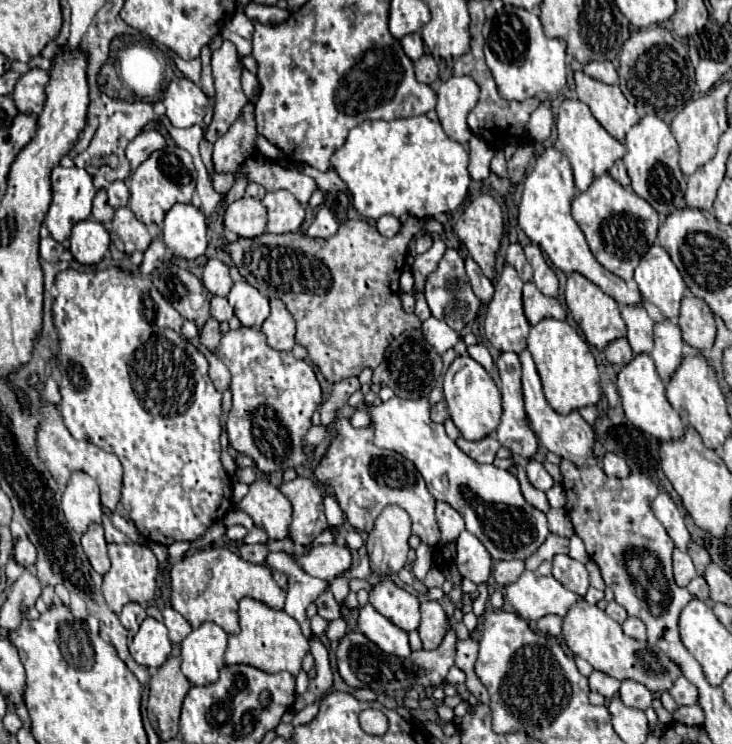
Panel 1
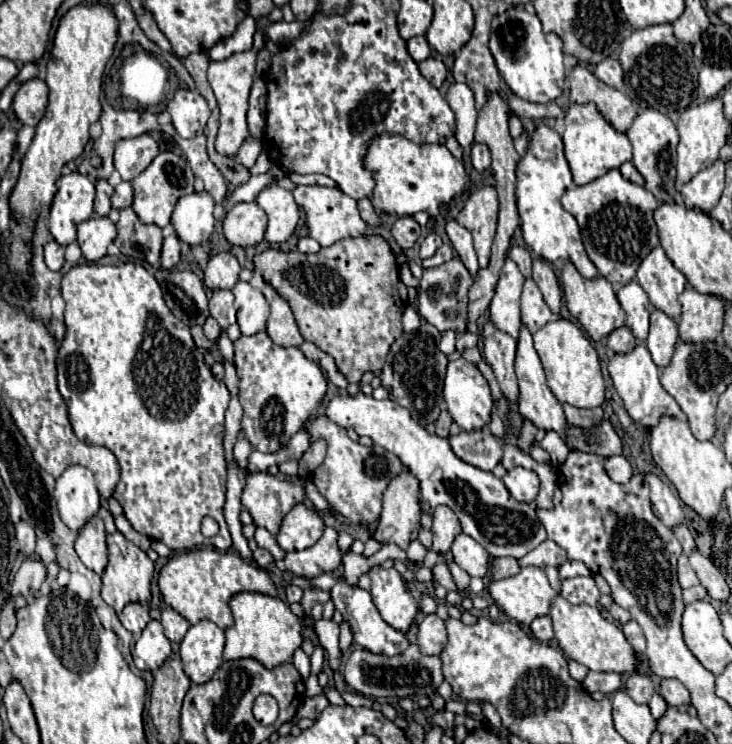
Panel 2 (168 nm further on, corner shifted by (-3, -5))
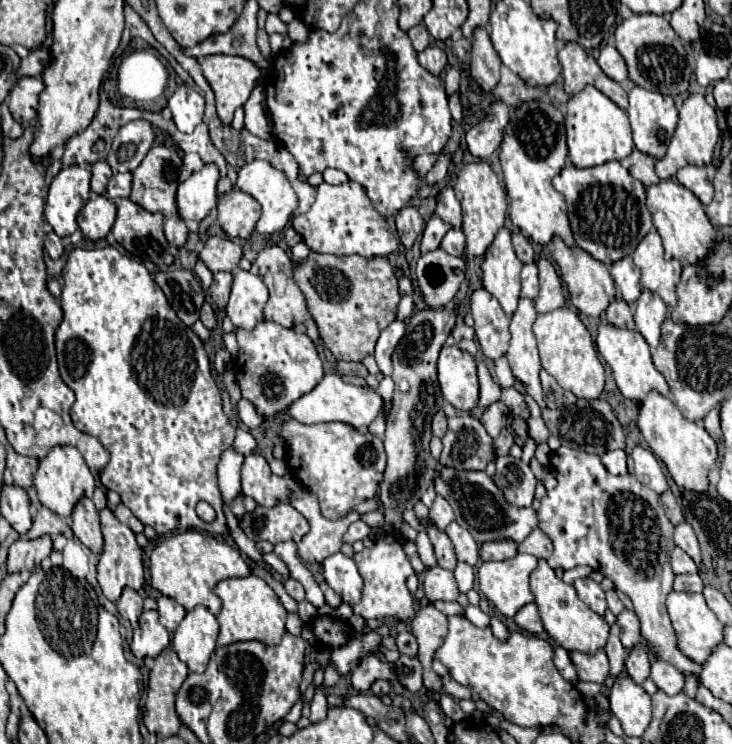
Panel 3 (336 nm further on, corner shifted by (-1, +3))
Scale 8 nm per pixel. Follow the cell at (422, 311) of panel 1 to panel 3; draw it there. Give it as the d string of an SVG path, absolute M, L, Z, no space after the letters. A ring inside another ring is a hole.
M407 206L407 208L401 208L395 216L395 228L397 228L397 234L399 234L399 240L405 248L411 248L413 242L417 240L417 236L423 232L423 218L421 214L413 208L413 206Z

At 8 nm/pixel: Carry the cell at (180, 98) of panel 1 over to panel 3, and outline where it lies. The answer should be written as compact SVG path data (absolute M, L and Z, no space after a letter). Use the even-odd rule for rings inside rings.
M179 86L166 107L171 110L173 122L181 132L193 132L203 122L205 100L197 90L189 86Z

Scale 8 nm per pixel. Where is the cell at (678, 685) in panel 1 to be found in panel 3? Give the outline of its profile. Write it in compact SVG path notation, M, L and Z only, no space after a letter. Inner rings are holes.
M655 658L651 662L649 678L657 684L659 690L663 690L669 696L679 694L683 690L683 684L685 684L683 674L675 666L671 666L671 664L667 664L665 660L659 660L659 658Z

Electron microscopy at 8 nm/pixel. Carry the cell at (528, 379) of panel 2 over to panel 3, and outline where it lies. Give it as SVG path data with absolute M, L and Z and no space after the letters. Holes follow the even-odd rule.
M521 298L517 310L513 312L511 318L511 340L509 340L509 350L507 350L507 358L509 358L509 366L513 370L513 376L525 384L527 392L535 398L535 402L545 408L543 402L543 390L541 390L541 382L539 382L539 370L541 370L541 362L539 362L539 352L537 352L537 342L533 336L533 322L537 318L535 312L535 304L531 298Z

